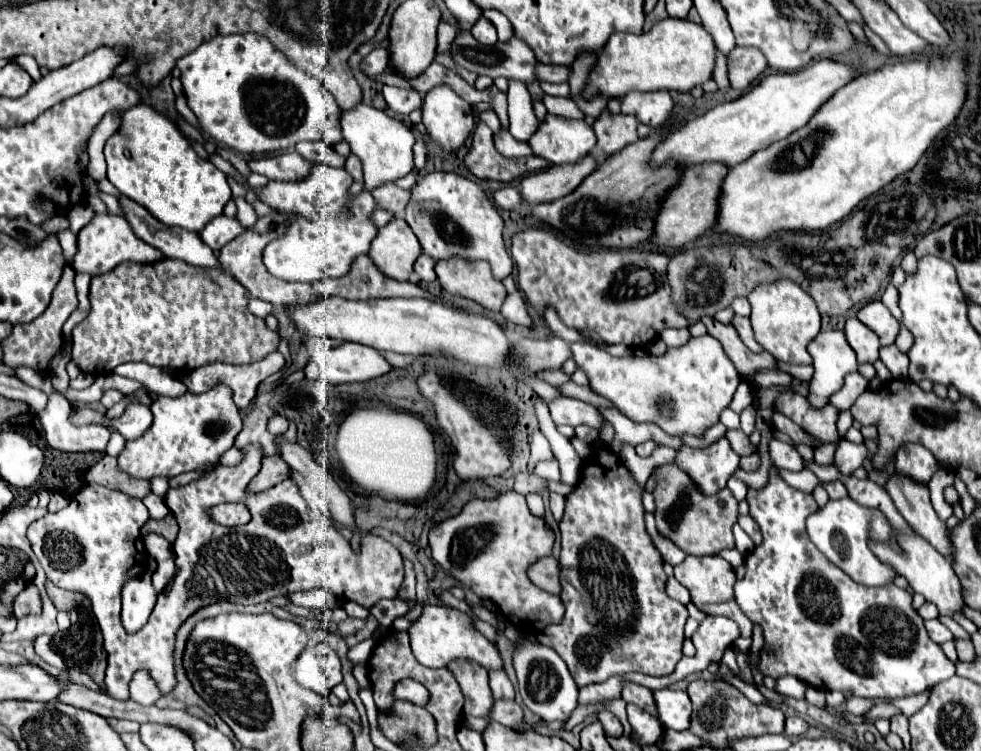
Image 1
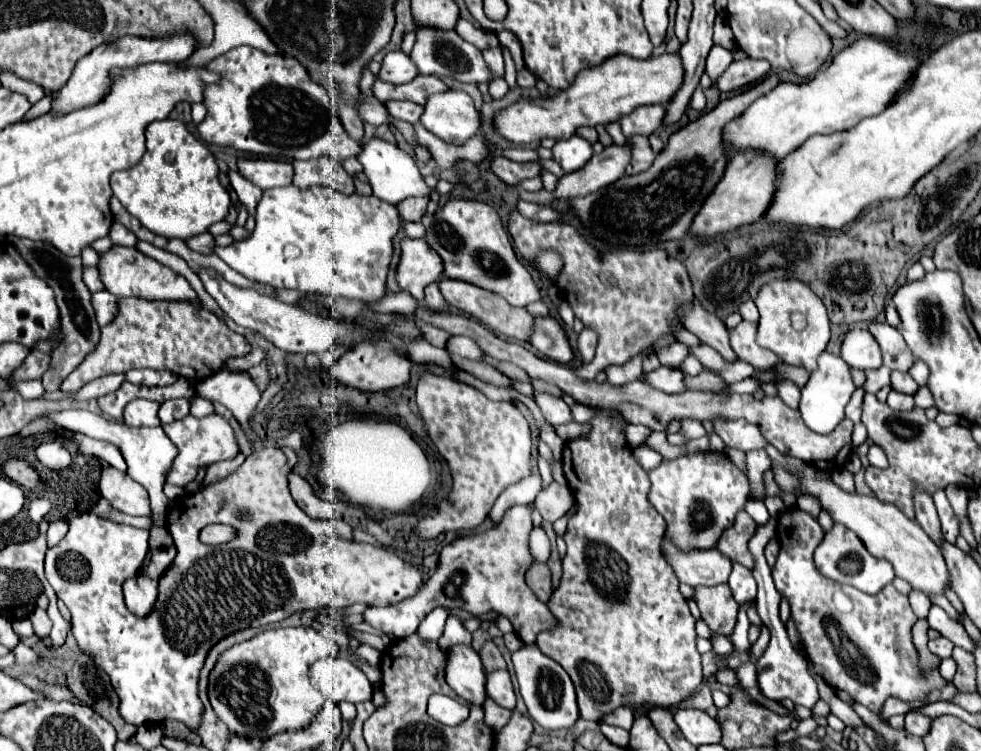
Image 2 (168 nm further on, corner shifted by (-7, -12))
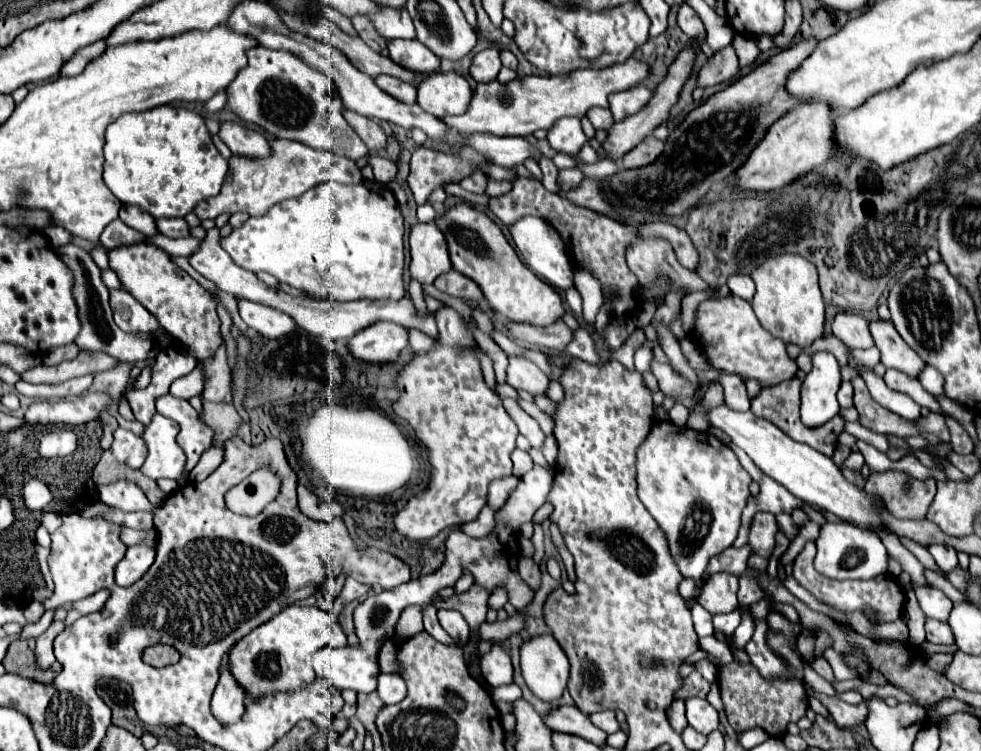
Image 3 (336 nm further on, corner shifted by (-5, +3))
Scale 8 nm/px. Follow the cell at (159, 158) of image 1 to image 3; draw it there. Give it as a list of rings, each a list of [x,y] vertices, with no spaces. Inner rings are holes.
[[[169,105],[155,107],[143,113],[125,113],[117,121],[113,121],[105,131],[103,157],[103,181],[111,189],[111,193],[121,203],[143,207],[155,219],[185,217],[201,199],[213,197],[221,191],[227,173],[227,161],[215,149],[205,121],[189,109],[177,109]]]

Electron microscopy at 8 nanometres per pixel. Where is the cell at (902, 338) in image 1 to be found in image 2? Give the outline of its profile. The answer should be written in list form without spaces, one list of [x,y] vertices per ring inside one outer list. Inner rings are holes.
[[[917,360],[917,362],[911,366],[909,374],[915,378],[915,382],[917,382],[919,386],[923,386],[923,384],[927,382],[927,376],[929,376],[929,368],[927,368],[927,366],[925,366],[921,360]]]

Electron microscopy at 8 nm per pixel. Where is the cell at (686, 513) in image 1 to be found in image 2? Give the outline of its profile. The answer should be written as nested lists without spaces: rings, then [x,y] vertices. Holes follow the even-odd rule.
[[[745,510],[737,512],[735,522],[729,528],[725,528],[725,532],[719,536],[715,550],[723,552],[729,560],[739,562],[745,568],[753,568],[753,556],[747,550],[747,540],[755,532],[755,526],[757,524],[751,520],[751,516]]]

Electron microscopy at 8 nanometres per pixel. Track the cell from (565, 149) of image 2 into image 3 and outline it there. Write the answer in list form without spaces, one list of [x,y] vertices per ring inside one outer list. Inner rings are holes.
[[[563,117],[547,131],[547,141],[555,151],[561,151],[567,155],[577,155],[581,151],[581,147],[587,143],[587,137],[581,129],[581,119]]]

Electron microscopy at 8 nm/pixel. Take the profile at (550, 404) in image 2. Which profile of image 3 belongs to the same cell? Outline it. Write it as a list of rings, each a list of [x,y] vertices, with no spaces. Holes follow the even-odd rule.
[[[509,355],[507,383],[511,387],[515,387],[515,389],[525,389],[531,395],[543,395],[547,385],[549,385],[549,379],[527,357],[523,357],[523,355]]]

